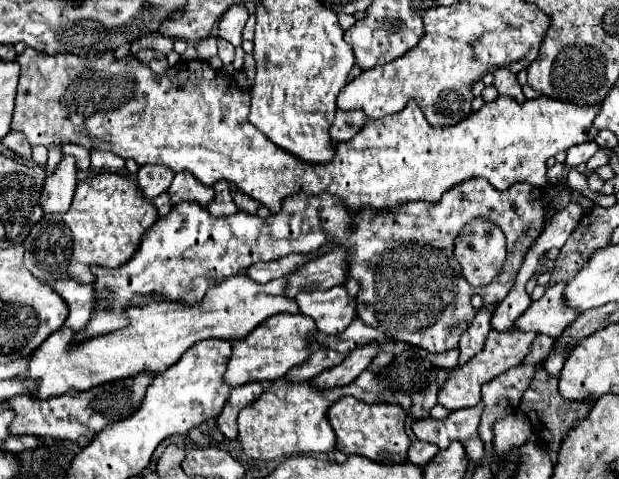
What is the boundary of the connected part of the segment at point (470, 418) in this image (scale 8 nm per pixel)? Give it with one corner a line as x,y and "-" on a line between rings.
478,402
478,406
454,410
442,420
422,418
412,424
412,432
416,434
418,440
430,442
438,446
440,450
448,448
450,442
458,440
466,448
468,458
480,460
484,456
484,442
478,436
478,424
480,424
482,410
484,410
484,404

